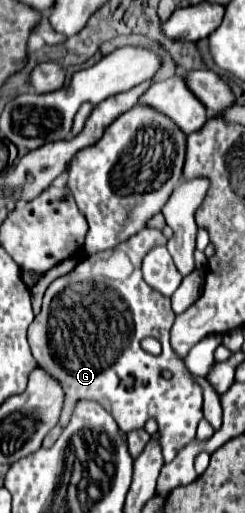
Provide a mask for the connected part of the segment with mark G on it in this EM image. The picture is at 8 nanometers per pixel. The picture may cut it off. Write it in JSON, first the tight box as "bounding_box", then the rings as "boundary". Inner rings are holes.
{"bounding_box":[27,227,203,463],"boundary":[[[145,227],[135,237],[127,239],[123,245],[119,245],[119,251],[127,253],[127,259],[133,265],[133,271],[129,273],[129,277],[111,279],[107,275],[95,273],[93,267],[101,259],[101,255],[99,255],[99,257],[83,259],[71,273],[55,279],[47,287],[41,313],[31,323],[31,327],[27,331],[27,339],[29,339],[37,365],[43,371],[47,371],[63,387],[65,401],[63,401],[63,409],[61,409],[61,417],[59,417],[57,425],[43,439],[43,447],[51,447],[57,441],[59,433],[63,431],[63,427],[67,425],[67,421],[71,417],[71,409],[77,399],[93,399],[93,401],[101,403],[113,415],[113,419],[117,421],[117,425],[123,433],[143,429],[143,425],[149,419],[155,419],[159,425],[157,433],[159,433],[159,445],[161,445],[165,463],[171,461],[171,457],[175,457],[175,453],[183,445],[187,445],[187,441],[195,439],[197,423],[203,419],[203,395],[201,395],[199,385],[195,385],[195,381],[191,381],[187,369],[183,365],[179,365],[179,361],[175,361],[173,349],[169,345],[169,331],[171,331],[171,325],[175,319],[175,315],[171,311],[171,301],[167,297],[155,293],[149,285],[145,285],[145,281],[141,277],[141,261],[143,261],[147,249],[151,249],[151,245],[165,245],[165,243],[167,243],[167,239],[161,235],[159,229]],[[147,335],[161,341],[163,353],[159,357],[141,349],[141,339],[145,339]],[[163,369],[171,369],[173,377],[165,379],[161,375]]]}

